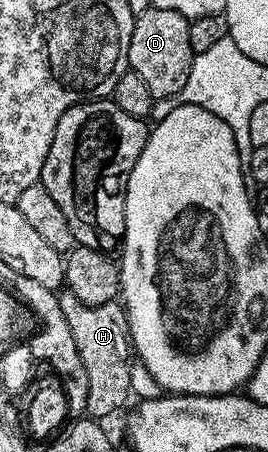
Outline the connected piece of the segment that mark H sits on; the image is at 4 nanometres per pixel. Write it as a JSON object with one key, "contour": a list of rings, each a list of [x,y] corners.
{"contour":[[[67,290],[58,295],[58,300],[60,309],[64,309],[64,321],[68,321],[68,329],[72,329],[80,361],[84,361],[84,369],[88,373],[86,415],[95,421],[106,421],[106,418],[116,414],[125,405],[126,398],[131,398],[132,395],[132,344],[125,306],[118,301],[108,305],[84,305],[84,301],[76,301],[76,297],[72,297],[72,293]]]}

